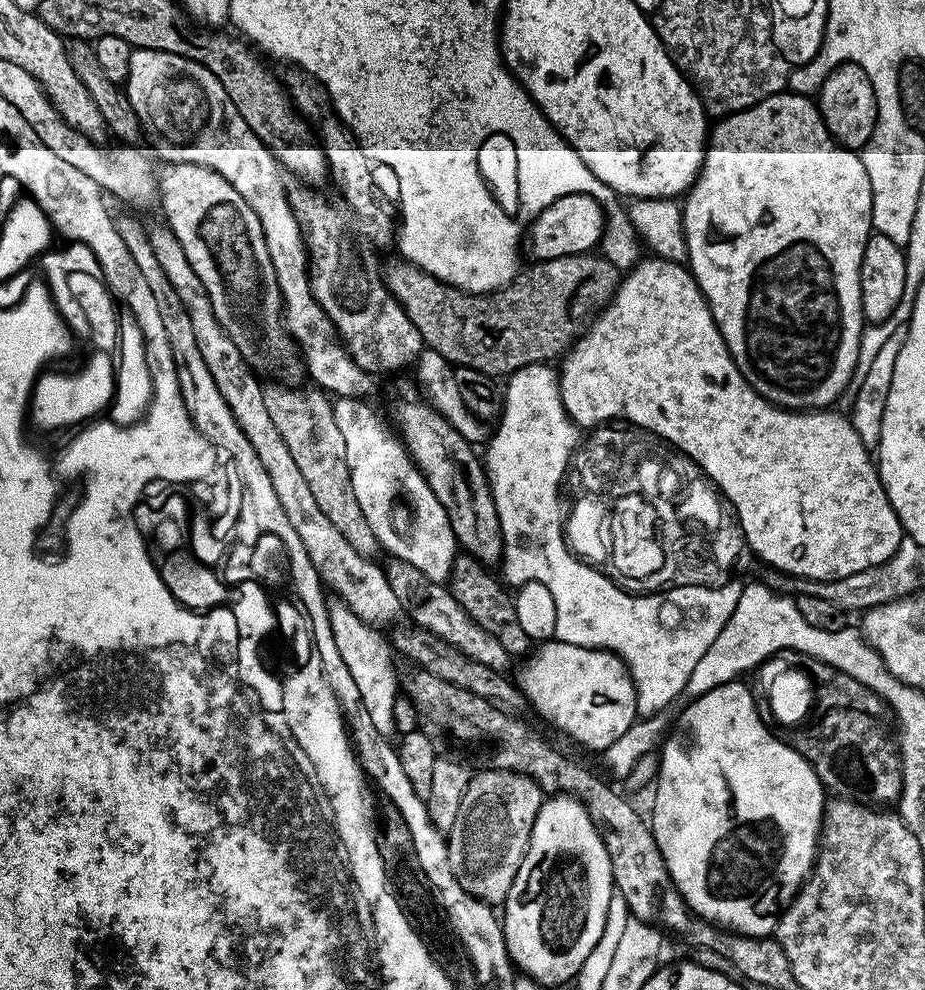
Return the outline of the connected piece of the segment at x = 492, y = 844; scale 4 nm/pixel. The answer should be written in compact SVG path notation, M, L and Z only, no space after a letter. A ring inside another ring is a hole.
M490 768L487 770L477 771L475 775L469 779L466 794L462 794L462 806L458 810L458 822L454 822L452 831L447 833L446 836L450 868L454 870L454 874L458 878L458 882L466 889L466 891L470 894L474 894L480 900L485 900L487 904L491 904L493 906L503 905L504 899L508 896L510 886L518 874L518 866L522 866L522 858L526 858L526 850L528 849L528 843L530 842L530 830L534 828L534 818L538 814L538 810L540 809L541 804L544 803L545 799L545 793L541 792L539 786L536 785L529 776L523 776L518 772L511 772L510 770L494 770L493 768Z

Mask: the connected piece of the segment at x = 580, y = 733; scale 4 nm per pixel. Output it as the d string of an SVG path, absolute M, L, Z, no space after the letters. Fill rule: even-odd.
M549 638L545 644L540 644L537 648L535 645L521 664L524 665L520 668L518 687L528 700L531 711L536 711L546 723L553 724L574 743L581 744L584 748L593 748L596 754L603 753L605 748L621 738L638 719L636 687L632 674L617 653L605 652L602 648L574 646L570 642Z

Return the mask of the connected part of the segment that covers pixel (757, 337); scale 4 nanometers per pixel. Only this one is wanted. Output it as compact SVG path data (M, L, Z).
M785 90L750 106L741 112L731 112L729 116L717 119L714 127L711 129L706 145L707 151L704 153L704 165L701 166L696 180L688 189L682 200L682 211L684 214L684 233L686 234L686 246L688 247L687 267L690 269L692 276L698 282L702 294L712 311L714 322L734 358L740 373L746 378L746 382L752 387L753 392L757 392L762 398L766 398L771 404L778 405L785 410L824 410L829 406L835 405L838 394L850 382L850 374L854 374L854 366L858 360L858 350L860 349L860 339L866 327L864 311L862 310L862 294L860 293L860 267L862 266L862 254L866 250L868 237L873 235L872 227L872 191L870 190L870 174L866 174L866 166L863 159L853 149L844 148L832 139L832 135L826 130L824 120L820 117L819 107L809 97L799 95L791 90Z

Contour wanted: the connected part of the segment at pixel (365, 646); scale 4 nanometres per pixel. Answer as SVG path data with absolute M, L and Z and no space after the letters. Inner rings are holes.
M339 600L328 604L330 626L334 635L334 642L349 667L350 674L357 683L357 689L363 708L367 712L368 721L371 722L373 731L385 738L395 733L393 708L398 698L400 684L392 666L392 648L388 639L380 636L373 625L364 623L353 611ZM392 655L392 656L391 656ZM391 734L391 735L390 735Z

